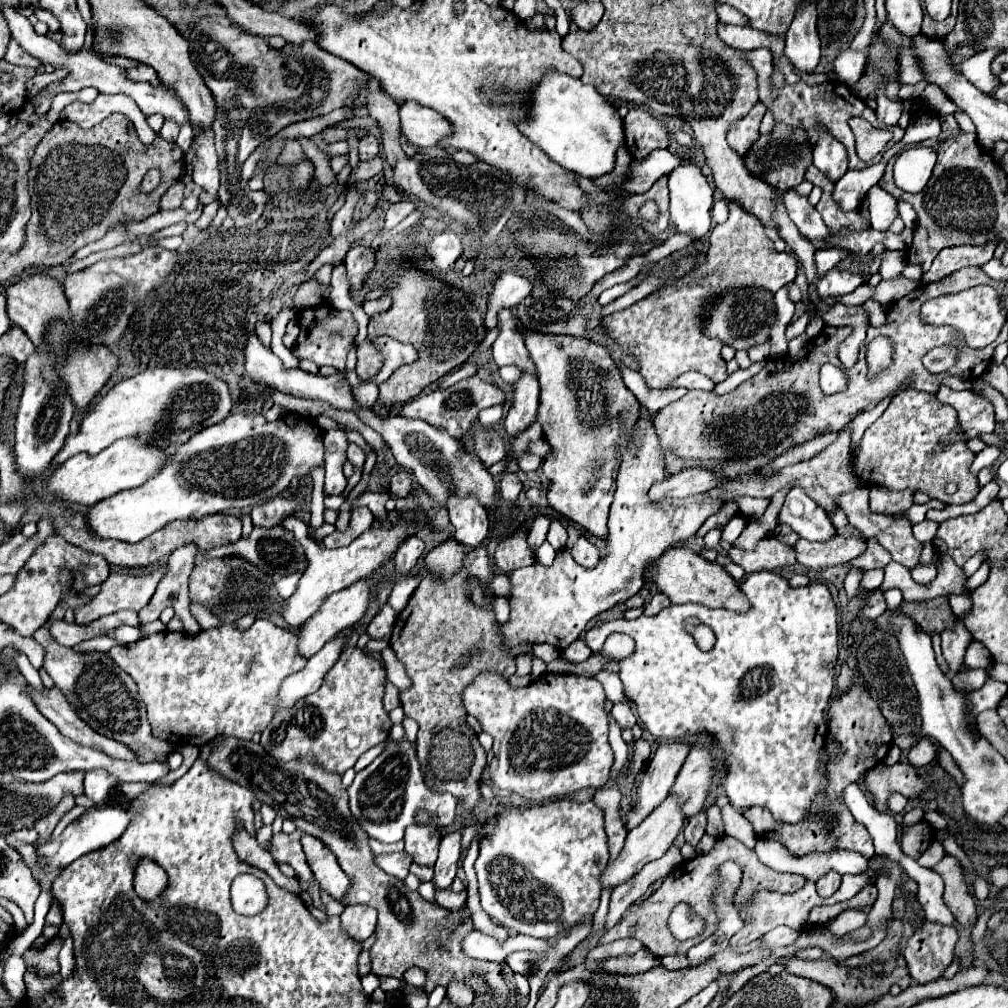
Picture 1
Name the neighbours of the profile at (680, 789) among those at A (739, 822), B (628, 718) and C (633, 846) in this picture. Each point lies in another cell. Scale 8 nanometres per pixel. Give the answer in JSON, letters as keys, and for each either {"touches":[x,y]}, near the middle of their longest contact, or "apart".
{"A":"apart","B":"apart","C":{"touches":[678,805]}}

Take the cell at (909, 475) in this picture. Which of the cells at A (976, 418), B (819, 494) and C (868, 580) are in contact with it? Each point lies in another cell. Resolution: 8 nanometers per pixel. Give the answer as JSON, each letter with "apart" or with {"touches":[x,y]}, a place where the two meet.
{"A":{"touches":[956,412]},"B":{"touches":[853,472]},"C":"apart"}

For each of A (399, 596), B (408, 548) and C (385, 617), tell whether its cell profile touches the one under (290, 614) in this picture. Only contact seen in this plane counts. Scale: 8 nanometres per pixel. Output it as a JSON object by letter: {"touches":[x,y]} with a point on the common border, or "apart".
{"A":"apart","B":{"touches":[403,542]},"C":"apart"}

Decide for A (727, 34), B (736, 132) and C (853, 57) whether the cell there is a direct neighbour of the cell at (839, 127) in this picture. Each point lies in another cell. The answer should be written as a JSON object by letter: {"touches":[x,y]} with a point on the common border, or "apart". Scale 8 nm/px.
{"A":{"touches":[761,48]},"B":{"touches":[763,104]},"C":{"touches":[843,83]}}

